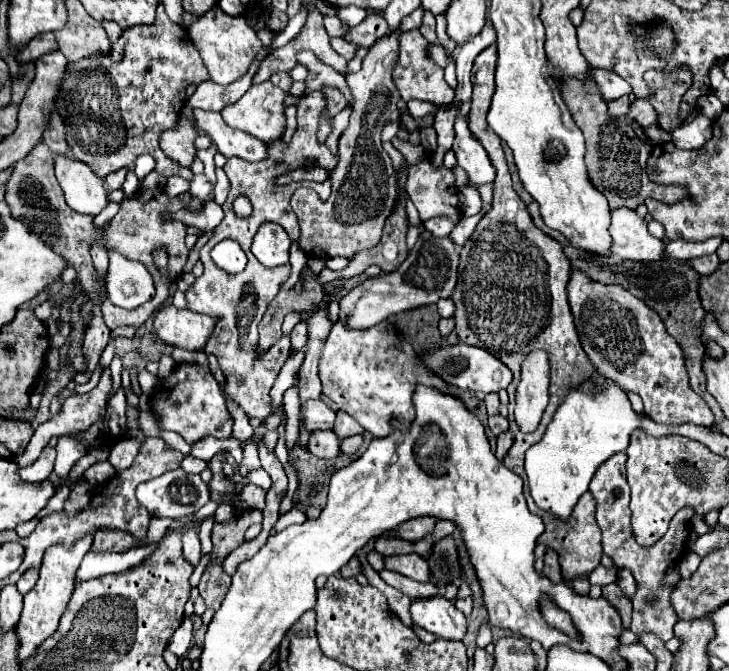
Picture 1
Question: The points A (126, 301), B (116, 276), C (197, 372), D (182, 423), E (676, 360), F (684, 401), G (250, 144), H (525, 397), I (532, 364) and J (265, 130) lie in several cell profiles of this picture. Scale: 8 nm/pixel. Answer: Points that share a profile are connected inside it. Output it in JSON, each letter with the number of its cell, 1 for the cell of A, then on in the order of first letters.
{"A":1,"B":1,"C":2,"D":2,"E":3,"F":3,"G":4,"H":5,"I":5,"J":6}

